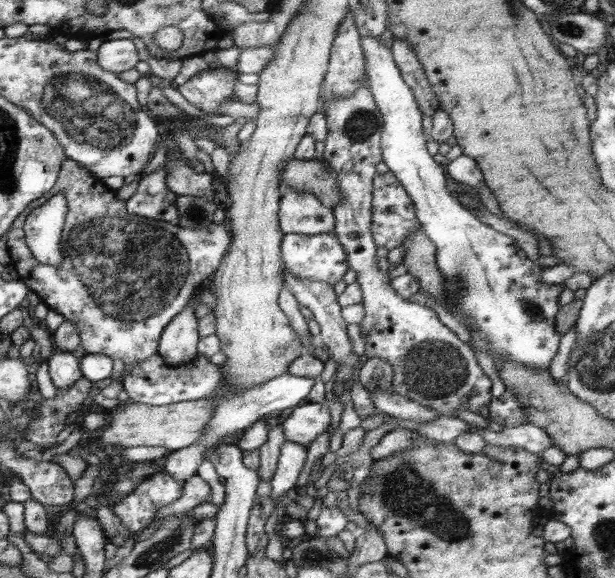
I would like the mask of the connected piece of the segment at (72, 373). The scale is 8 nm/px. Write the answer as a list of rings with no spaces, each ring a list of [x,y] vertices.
[[[58,350],[46,359],[49,367],[49,375],[56,388],[65,390],[83,375],[80,369],[79,353]]]

